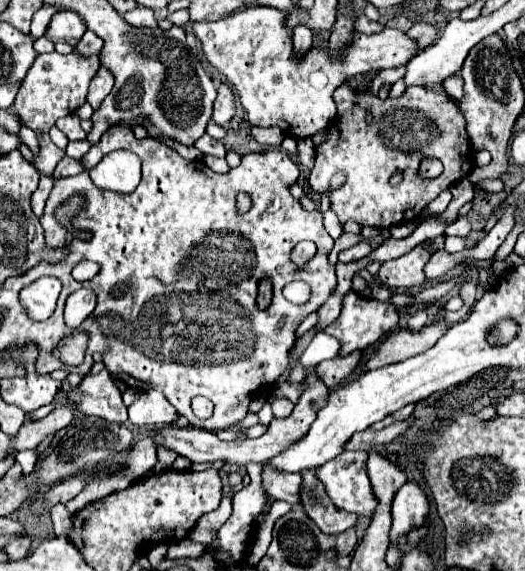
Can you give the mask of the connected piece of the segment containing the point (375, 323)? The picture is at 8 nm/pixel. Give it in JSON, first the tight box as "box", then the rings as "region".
{"box":[329,292,397,356],"region":[[[349,292],[343,302],[343,312],[339,318],[329,326],[329,334],[337,336],[341,340],[341,356],[351,354],[353,350],[363,350],[371,344],[375,344],[381,336],[385,336],[389,330],[397,326],[397,310],[385,302],[373,300],[373,298],[361,298],[355,292]]]}

